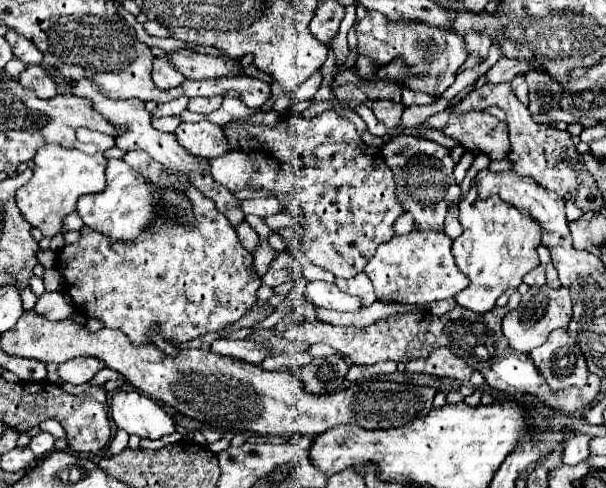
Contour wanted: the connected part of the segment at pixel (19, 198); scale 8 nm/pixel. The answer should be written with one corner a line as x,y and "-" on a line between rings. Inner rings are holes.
82,128
78,134
82,140
82,148
62,148
56,144
42,146
34,156
34,176
16,192
16,204
22,216
46,238
62,234
62,220
76,210
76,200
80,196
96,194
106,186
104,152
114,146
114,138
86,128

